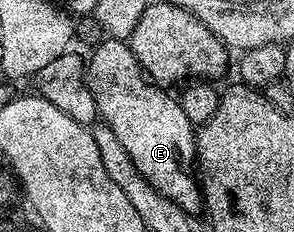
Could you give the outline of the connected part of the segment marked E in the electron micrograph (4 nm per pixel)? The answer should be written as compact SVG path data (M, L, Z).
M104 38L101 41L101 44L93 50L92 57L89 55L86 60L88 89L90 94L94 94L99 119L108 124L131 161L134 162L134 166L154 190L176 203L187 214L194 214L196 211L199 213L202 208L202 193L196 173L197 129L190 122L190 118L186 118L179 99L173 93L172 96L168 93L171 91L165 90L149 79L125 41L111 38Z

